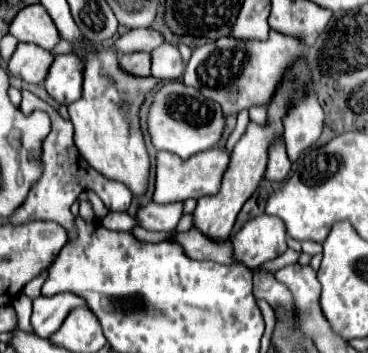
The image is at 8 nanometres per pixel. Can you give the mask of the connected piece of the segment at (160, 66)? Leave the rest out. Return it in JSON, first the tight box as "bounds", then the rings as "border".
{"bounds":[150,43,184,81],"border":[[[162,43],[150,55],[152,55],[152,75],[156,79],[172,81],[172,79],[180,79],[182,77],[184,63],[180,59],[178,47],[174,47],[170,43]]]}

